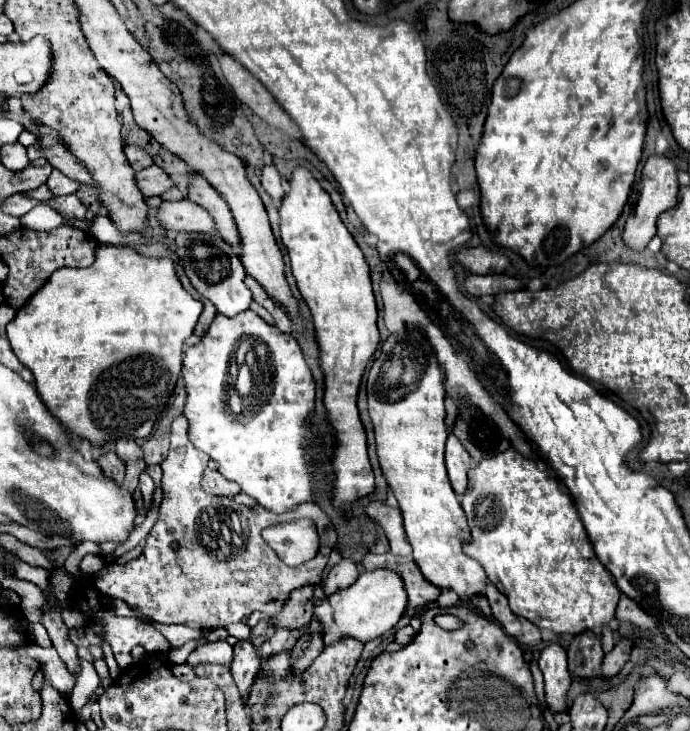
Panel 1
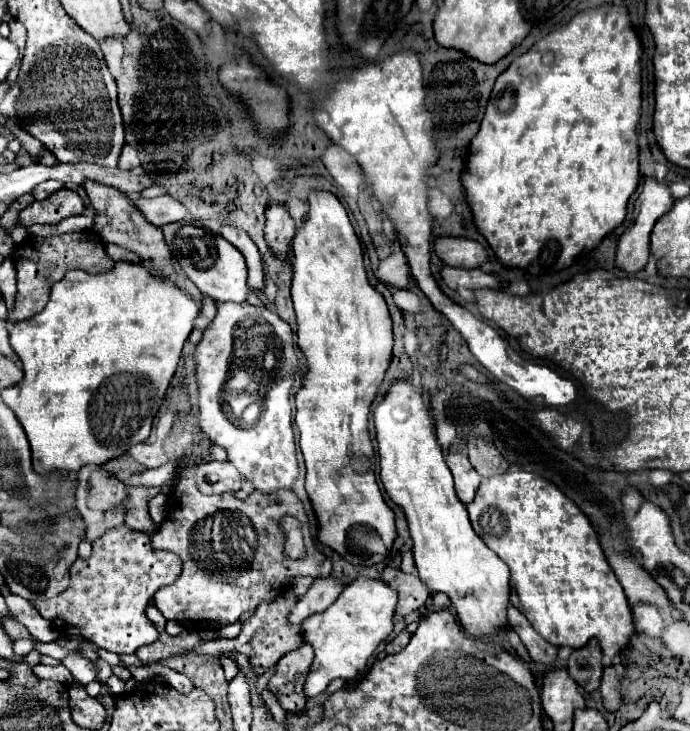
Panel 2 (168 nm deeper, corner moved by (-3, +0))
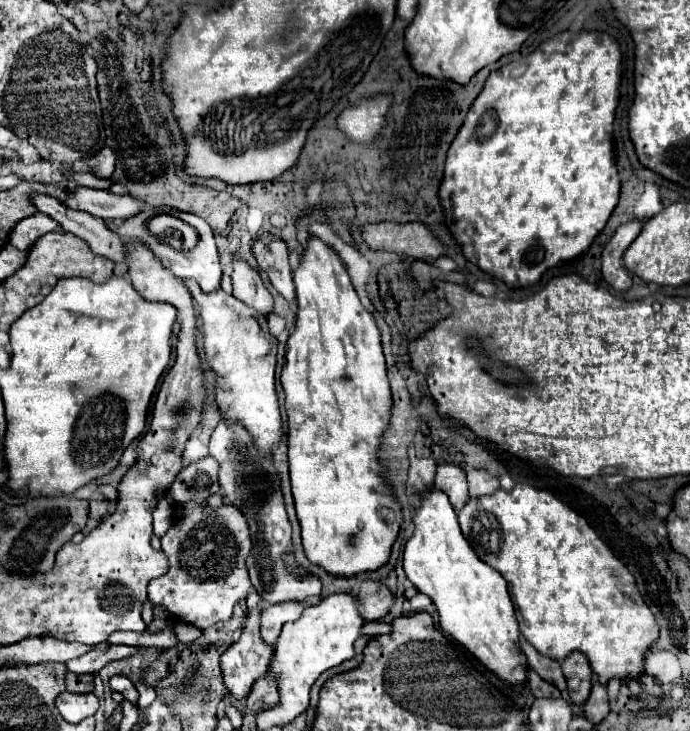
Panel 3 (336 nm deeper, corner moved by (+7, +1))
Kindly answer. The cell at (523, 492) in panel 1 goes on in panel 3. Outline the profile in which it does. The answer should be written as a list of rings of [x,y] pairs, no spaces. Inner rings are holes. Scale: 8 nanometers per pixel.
[[[517,483],[512,491],[498,489],[492,495],[470,499],[458,513],[458,523],[478,557],[498,569],[508,581],[510,597],[520,611],[520,616],[516,616],[520,633],[542,655],[562,661],[572,651],[582,651],[604,685],[612,677],[624,679],[642,673],[642,659],[658,637],[658,625],[638,595],[630,571],[612,555],[584,517],[574,513],[550,491]]]

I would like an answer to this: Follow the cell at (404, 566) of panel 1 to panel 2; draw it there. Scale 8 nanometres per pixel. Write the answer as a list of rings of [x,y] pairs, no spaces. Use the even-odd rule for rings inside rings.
[[[384,568],[380,580],[398,592],[396,614],[400,616],[408,616],[410,612],[418,610],[430,596],[430,590],[422,584],[422,580],[416,574],[404,574],[402,570]]]

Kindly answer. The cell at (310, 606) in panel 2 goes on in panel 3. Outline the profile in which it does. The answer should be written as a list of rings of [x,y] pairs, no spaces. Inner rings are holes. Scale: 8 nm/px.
[[[302,601],[266,605],[262,611],[262,637],[266,639],[266,643],[276,645],[282,625],[286,621],[296,621],[298,615],[304,613],[304,609],[306,609],[306,603],[302,603]]]

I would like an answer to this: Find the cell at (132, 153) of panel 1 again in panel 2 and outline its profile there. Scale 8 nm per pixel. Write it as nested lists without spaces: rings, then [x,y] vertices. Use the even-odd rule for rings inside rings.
[[[124,146],[122,148],[122,154],[120,154],[120,160],[118,160],[118,168],[122,170],[132,170],[136,168],[140,162],[138,162],[138,156],[136,156],[136,150],[132,146]]]

